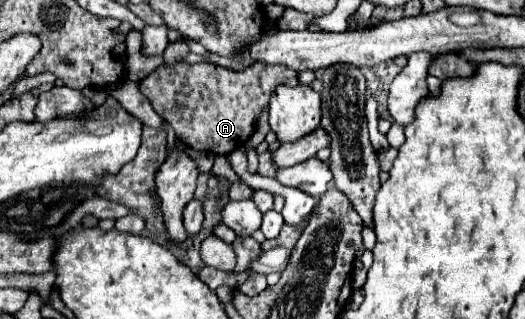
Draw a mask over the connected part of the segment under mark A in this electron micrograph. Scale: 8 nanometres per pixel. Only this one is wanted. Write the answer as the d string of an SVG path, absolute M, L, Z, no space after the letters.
M182 62L182 64L160 66L156 72L152 72L140 82L140 88L142 94L150 100L152 108L174 128L176 138L180 138L186 146L194 150L206 150L212 154L230 154L232 150L244 146L248 138L254 134L260 110L268 106L270 94L280 84L296 86L298 72L292 68L280 68L278 64L258 64L258 62L244 72L232 72L208 62L198 62L198 64Z

